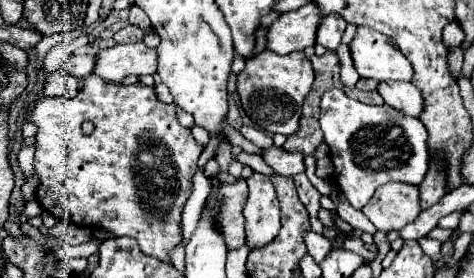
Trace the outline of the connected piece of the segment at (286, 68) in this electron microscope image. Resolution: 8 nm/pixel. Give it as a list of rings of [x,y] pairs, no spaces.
[[[264,50],[246,60],[244,70],[238,74],[236,90],[248,118],[268,134],[290,136],[298,130],[302,102],[314,82],[314,70],[304,52],[292,52],[286,56]]]

